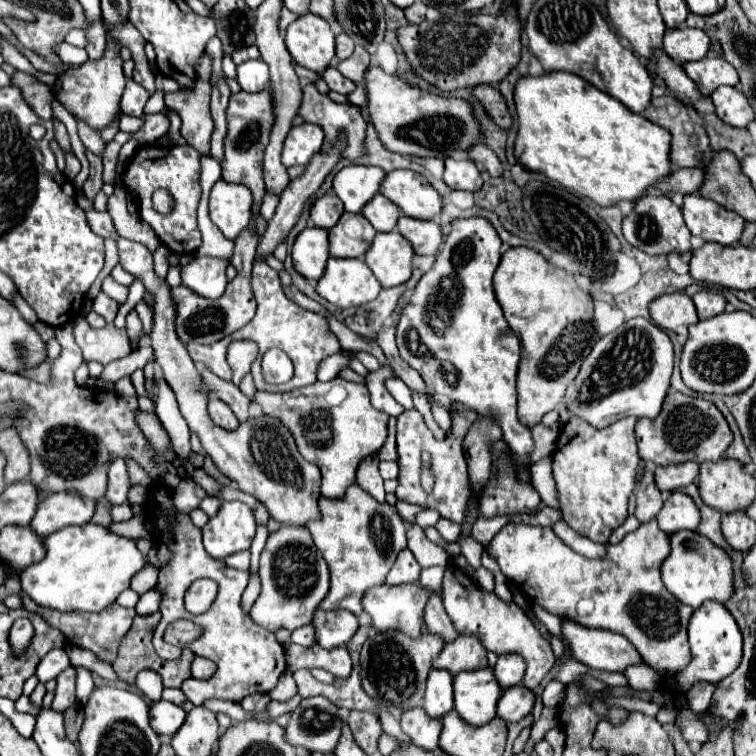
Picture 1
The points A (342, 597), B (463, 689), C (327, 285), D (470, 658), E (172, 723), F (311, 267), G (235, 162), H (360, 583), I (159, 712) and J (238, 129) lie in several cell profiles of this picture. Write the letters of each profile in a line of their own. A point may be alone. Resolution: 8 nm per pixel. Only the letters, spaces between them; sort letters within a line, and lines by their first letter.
A H
B
C
D
E I
F
G J

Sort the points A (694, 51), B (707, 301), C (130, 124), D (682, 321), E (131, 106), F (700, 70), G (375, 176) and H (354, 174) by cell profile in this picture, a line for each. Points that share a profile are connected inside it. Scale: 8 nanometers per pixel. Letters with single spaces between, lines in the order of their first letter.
A
B
C
D
E
F
G H

